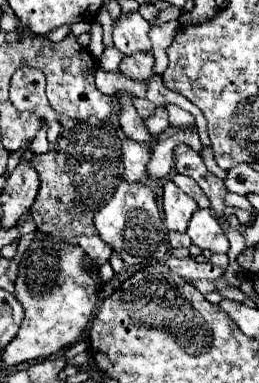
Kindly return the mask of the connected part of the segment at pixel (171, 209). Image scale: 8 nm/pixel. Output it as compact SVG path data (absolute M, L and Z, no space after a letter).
M166 181L162 203L164 203L164 219L166 219L168 229L184 233L192 213L198 209L194 199L182 193L172 181Z

